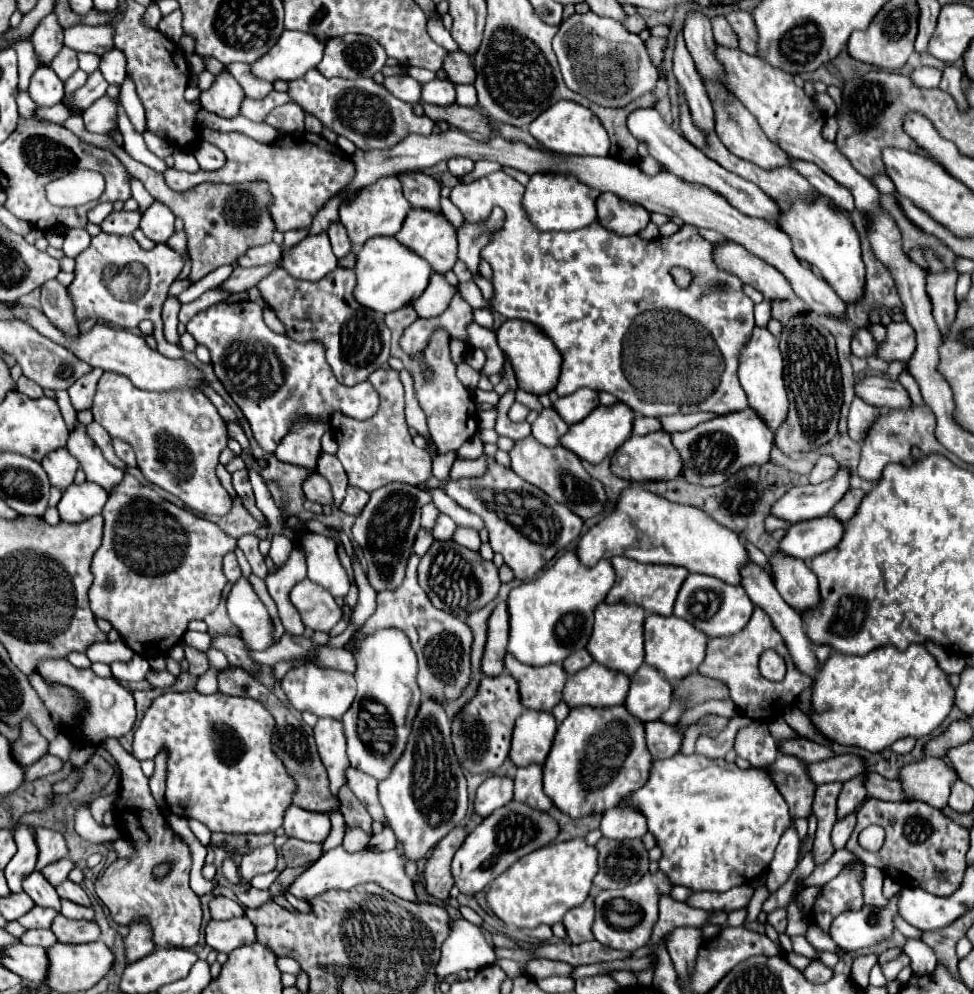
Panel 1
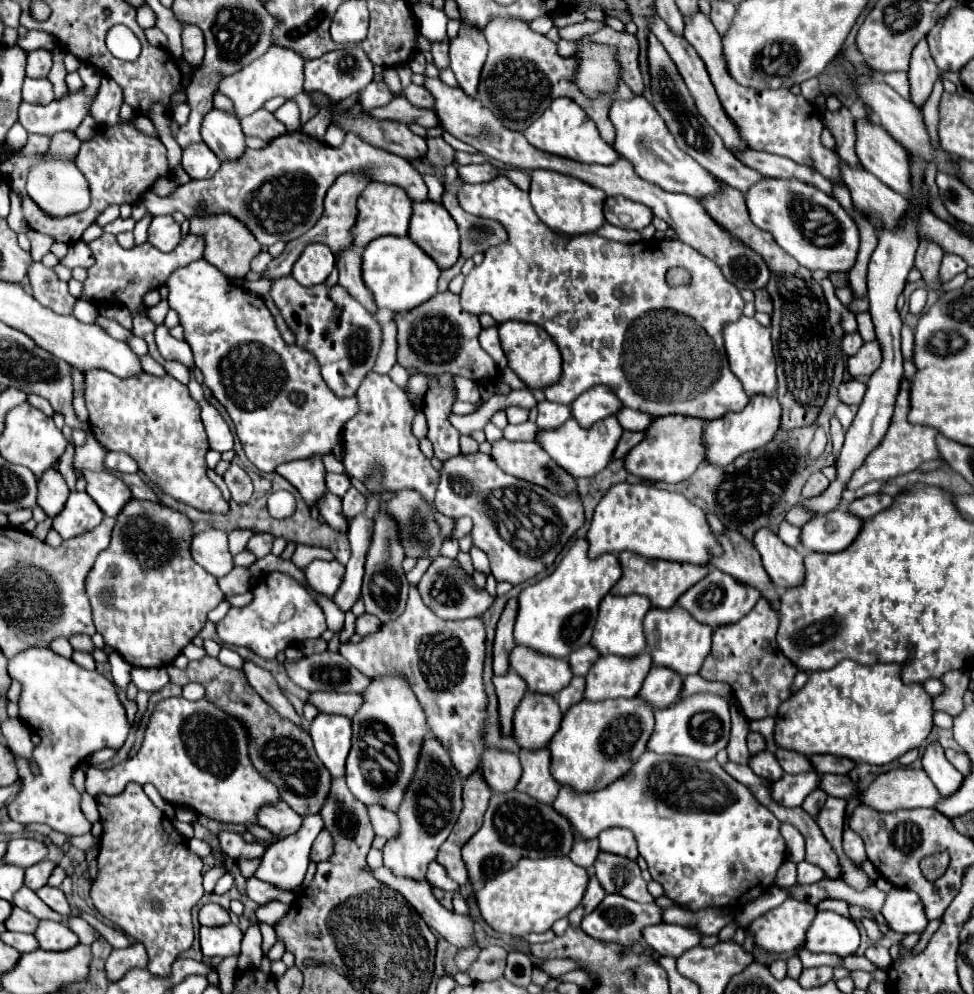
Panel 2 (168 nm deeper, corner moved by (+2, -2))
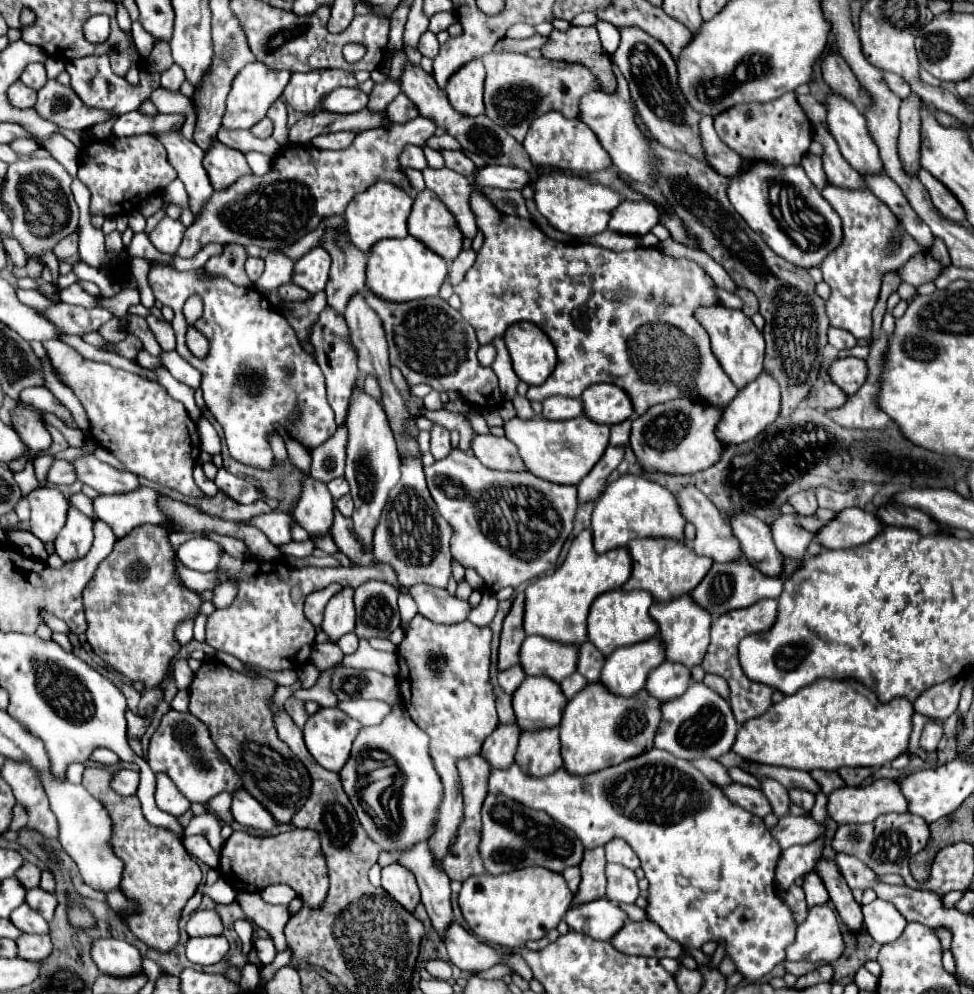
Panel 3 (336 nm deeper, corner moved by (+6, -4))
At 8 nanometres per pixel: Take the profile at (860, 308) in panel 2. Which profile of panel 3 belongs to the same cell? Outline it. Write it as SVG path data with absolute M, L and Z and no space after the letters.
M828 183L822 195L842 217L842 229L844 229L842 245L836 251L832 251L832 255L828 255L820 265L824 281L832 289L832 295L826 301L828 319L830 325L850 331L856 339L860 337L870 339L872 309L880 293L882 275L888 271L896 271L910 255L920 253L922 249L910 235L904 235L902 247L892 257L886 253L886 245L898 227L898 219L890 211L890 207L882 203L872 191L844 191Z

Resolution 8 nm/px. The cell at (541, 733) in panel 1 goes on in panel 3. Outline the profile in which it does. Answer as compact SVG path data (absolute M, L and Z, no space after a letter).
M526 677L512 695L512 705L520 731L540 731L560 725L566 699L552 679Z

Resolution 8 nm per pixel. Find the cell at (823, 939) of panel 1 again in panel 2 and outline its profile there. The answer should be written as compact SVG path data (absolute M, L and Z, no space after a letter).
M872 945L872 947L868 947L864 955L866 955L874 965L878 965L878 967L882 969L888 969L888 965L892 963L892 957L890 957L888 949L884 949L882 945Z

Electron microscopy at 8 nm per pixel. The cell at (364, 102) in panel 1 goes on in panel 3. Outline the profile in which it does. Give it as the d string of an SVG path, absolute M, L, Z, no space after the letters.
M404 147L402 155L400 155L400 165L422 171L426 167L426 157L424 157L422 147Z

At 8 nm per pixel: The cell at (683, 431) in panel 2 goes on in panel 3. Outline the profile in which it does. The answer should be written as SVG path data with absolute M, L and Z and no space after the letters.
M676 399L656 405L632 421L630 447L646 473L692 475L712 467L722 453L722 443L714 435L714 427L722 411L700 401Z

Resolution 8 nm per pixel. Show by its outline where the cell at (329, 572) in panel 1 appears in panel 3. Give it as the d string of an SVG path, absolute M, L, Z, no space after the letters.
M330 583L328 587L324 587L324 589L320 589L320 591L314 591L312 595L306 597L304 613L306 613L306 617L308 617L316 627L320 627L320 623L322 623L326 603L328 603L330 597L332 597L334 593L338 593L340 589L342 589L340 583Z

